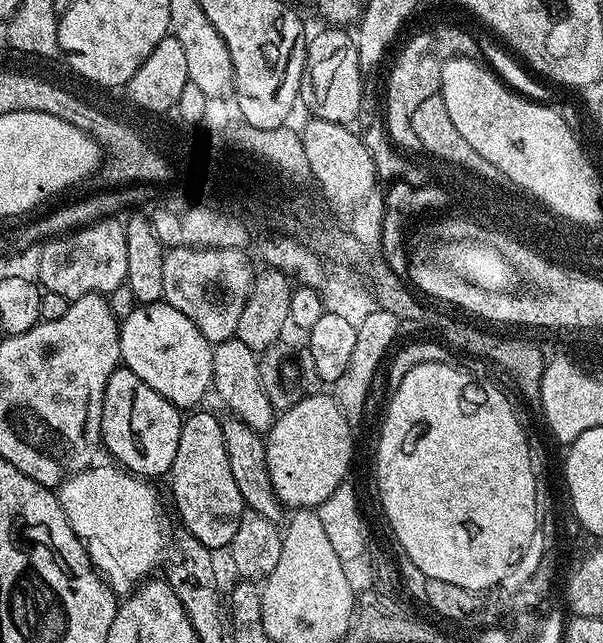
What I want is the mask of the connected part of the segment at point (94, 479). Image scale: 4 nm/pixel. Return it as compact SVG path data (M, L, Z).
M93 466L74 474L59 485L60 505L74 530L84 543L92 565L103 576L108 587L123 598L136 591L138 585L149 579L161 567L166 537L170 527L164 521L160 496L147 479L120 466L99 468Z

